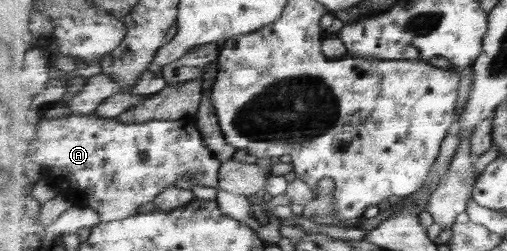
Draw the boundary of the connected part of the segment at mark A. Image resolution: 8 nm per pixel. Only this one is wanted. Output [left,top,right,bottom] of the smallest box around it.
[27,113,222,222]

